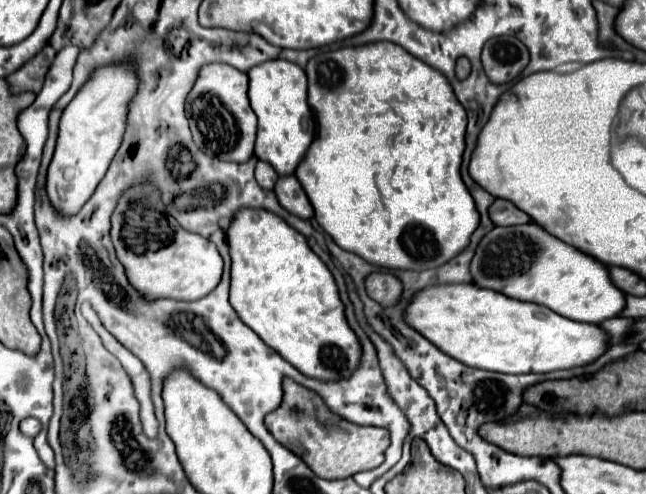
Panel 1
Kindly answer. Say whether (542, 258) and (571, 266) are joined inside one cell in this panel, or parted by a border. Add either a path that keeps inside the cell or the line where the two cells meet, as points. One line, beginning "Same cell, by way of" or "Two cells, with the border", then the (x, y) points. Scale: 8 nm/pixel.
Same cell, by way of (556, 265)

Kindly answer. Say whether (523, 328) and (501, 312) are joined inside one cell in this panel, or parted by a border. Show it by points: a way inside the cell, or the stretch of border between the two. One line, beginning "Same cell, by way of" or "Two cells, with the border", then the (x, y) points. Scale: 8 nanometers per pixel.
Same cell, by way of (511, 320)

